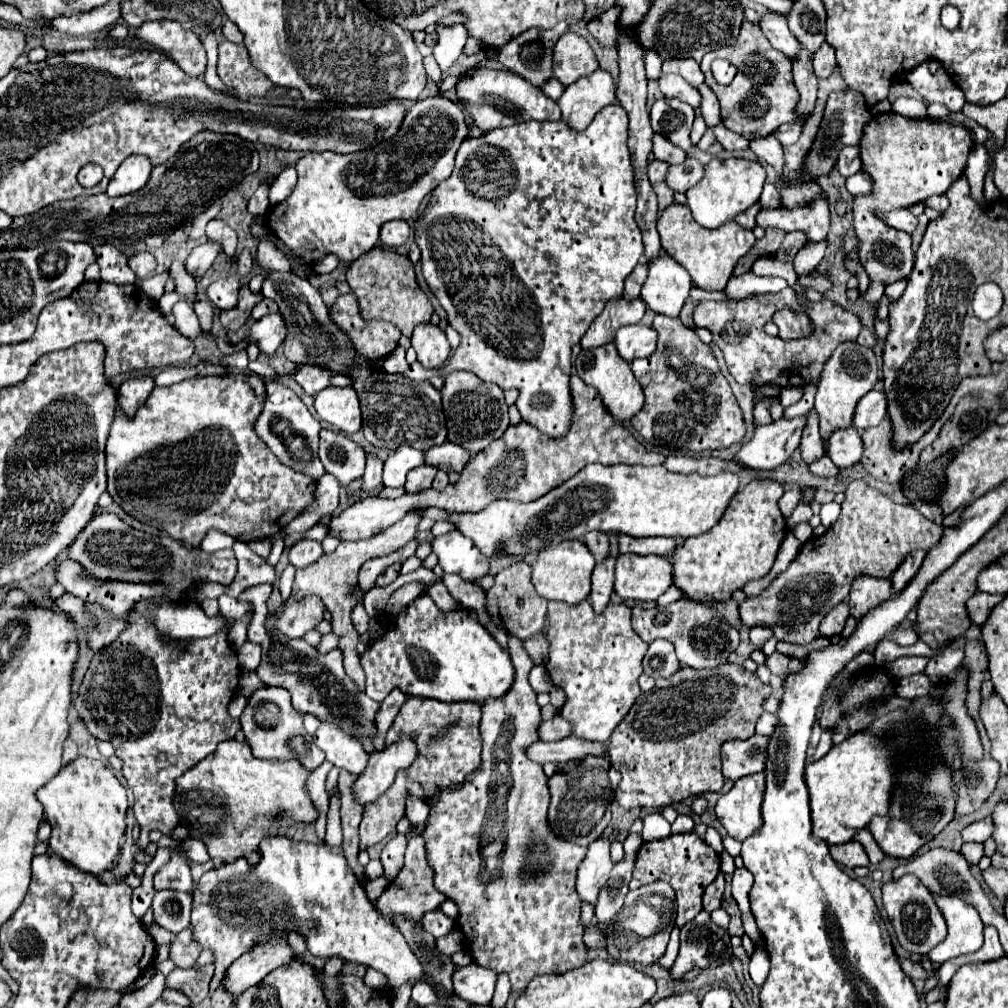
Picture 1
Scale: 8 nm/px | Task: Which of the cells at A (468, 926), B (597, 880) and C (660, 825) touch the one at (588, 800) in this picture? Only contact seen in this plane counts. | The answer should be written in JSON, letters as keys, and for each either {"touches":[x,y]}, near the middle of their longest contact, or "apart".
{"A":{"touches":[548,824]},"B":{"touches":[594,840]},"C":"apart"}

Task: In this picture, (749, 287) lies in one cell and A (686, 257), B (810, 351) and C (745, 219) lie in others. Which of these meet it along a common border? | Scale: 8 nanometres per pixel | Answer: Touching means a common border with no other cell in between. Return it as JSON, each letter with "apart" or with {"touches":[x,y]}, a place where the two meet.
{"A":{"touches":[727,281]},"B":{"touches":[757,294]},"C":"apart"}

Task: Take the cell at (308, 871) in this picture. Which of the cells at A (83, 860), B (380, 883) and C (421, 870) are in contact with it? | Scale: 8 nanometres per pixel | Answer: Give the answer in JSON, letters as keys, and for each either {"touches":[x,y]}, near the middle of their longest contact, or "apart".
{"A":"apart","B":{"touches":[366,893]},"C":{"touches":[380,911]}}

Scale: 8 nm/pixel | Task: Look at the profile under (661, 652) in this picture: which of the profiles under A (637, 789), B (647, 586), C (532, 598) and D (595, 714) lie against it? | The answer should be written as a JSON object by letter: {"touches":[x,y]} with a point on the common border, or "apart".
{"A":{"touches":[671,675]},"B":"apart","C":"apart","D":{"touches":[642,659]}}

